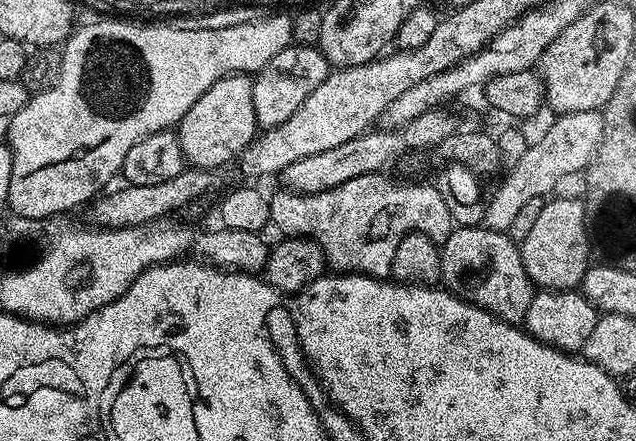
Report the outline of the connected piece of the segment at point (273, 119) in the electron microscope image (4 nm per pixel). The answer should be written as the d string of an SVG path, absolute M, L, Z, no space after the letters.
M292 43L277 51L277 55L273 55L273 59L269 59L269 63L254 74L251 83L256 126L272 129L285 123L285 119L289 119L289 115L293 115L293 111L297 111L297 107L301 107L301 103L305 103L305 99L309 99L309 95L321 87L321 83L325 83L332 71L333 66L315 45Z

